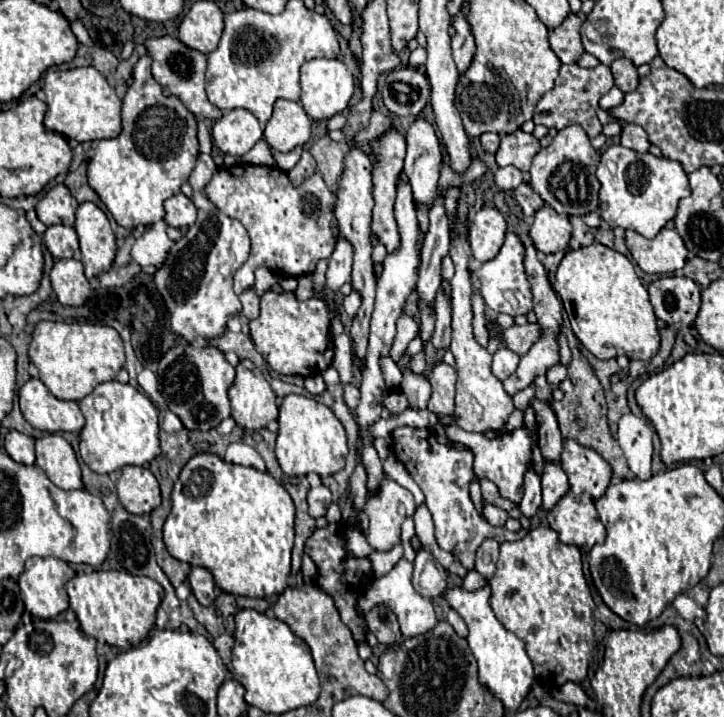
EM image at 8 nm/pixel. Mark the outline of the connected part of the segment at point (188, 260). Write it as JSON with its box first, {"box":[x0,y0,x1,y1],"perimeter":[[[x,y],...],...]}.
{"box":[154,154,250,342],"perimeter":[[[200,154],[198,164],[190,174],[192,202],[198,208],[198,220],[172,246],[166,262],[154,274],[154,284],[170,312],[172,330],[188,342],[192,342],[198,336],[204,340],[220,336],[226,328],[230,314],[242,310],[240,300],[232,290],[232,276],[248,258],[250,238],[238,220],[224,216],[224,212],[220,212],[204,196],[204,188],[216,172],[218,168],[212,156]]]}

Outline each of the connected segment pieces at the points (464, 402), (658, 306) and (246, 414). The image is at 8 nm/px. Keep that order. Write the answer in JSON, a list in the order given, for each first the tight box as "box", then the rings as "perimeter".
[{"box":[450,184,514,432],"perimeter":[[[464,184],[462,192],[464,192],[464,198],[458,208],[460,236],[456,240],[452,240],[452,248],[450,248],[450,258],[454,260],[454,266],[456,266],[456,274],[450,280],[450,284],[452,284],[452,344],[450,344],[450,350],[456,358],[456,374],[458,374],[456,420],[458,420],[458,426],[466,432],[486,432],[486,430],[502,428],[506,418],[512,414],[514,406],[512,406],[512,398],[502,388],[502,382],[490,372],[492,356],[486,352],[486,348],[476,344],[474,334],[472,334],[472,306],[470,306],[472,280],[470,280],[470,272],[468,272],[470,244],[466,238],[466,228],[468,228],[468,214],[474,204],[474,190],[470,184]]]},{"box":[648,276,700,324],"perimeter":[[[666,276],[648,286],[650,302],[664,324],[692,324],[700,310],[700,286],[690,278]]]},{"box":[228,360,278,430],"perimeter":[[[240,360],[236,366],[236,380],[228,388],[228,396],[231,417],[244,430],[266,428],[268,422],[278,418],[276,394],[264,374],[250,360]]]}]

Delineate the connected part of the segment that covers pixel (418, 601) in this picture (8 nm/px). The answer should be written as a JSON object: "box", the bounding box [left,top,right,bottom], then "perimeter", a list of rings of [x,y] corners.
{"box":[358,558,438,638],"perimeter":[[[400,558],[398,564],[396,564],[388,574],[380,576],[378,580],[374,580],[372,586],[370,586],[370,590],[366,590],[364,596],[360,596],[360,600],[358,600],[358,610],[360,610],[362,614],[366,614],[366,612],[370,612],[374,606],[378,606],[378,604],[384,604],[386,608],[392,608],[392,612],[394,612],[396,618],[398,618],[400,630],[402,630],[402,634],[404,634],[406,638],[418,636],[418,634],[424,634],[424,632],[432,630],[432,628],[436,626],[436,622],[438,622],[438,620],[436,620],[434,606],[432,606],[432,602],[430,602],[428,598],[420,596],[420,594],[414,590],[410,578],[412,578],[412,562],[408,562],[406,558]]]}

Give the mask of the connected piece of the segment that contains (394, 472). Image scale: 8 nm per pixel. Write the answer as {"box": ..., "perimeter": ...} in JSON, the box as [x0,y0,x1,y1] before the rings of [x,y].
{"box":[384,454,424,506],"perimeter":[[[390,454],[390,456],[384,460],[384,470],[386,470],[386,474],[388,474],[390,478],[394,478],[398,484],[402,484],[404,488],[408,488],[408,490],[414,494],[416,506],[420,506],[420,504],[424,502],[424,494],[422,494],[420,486],[412,480],[412,476],[406,472],[404,464],[402,464],[394,454]]]}

